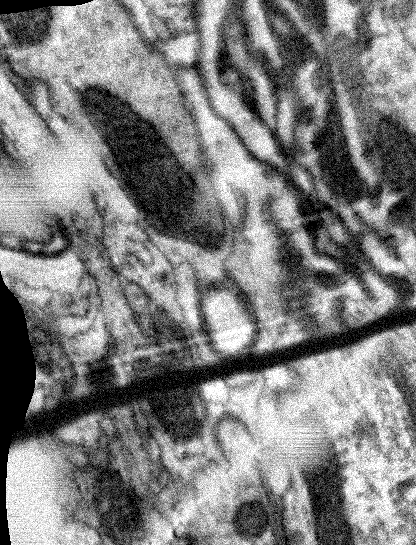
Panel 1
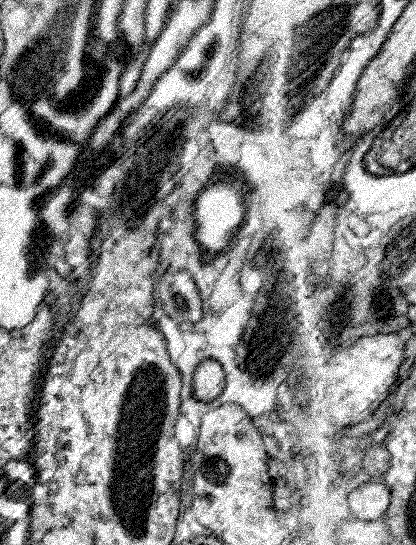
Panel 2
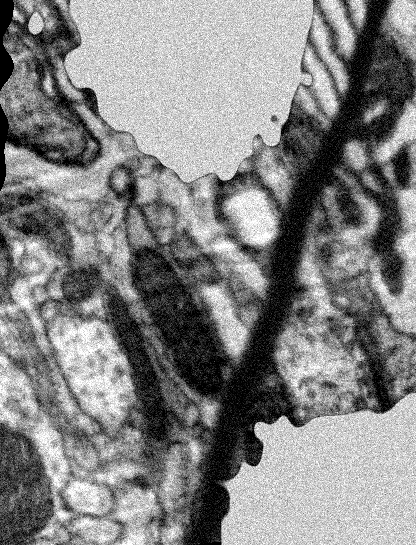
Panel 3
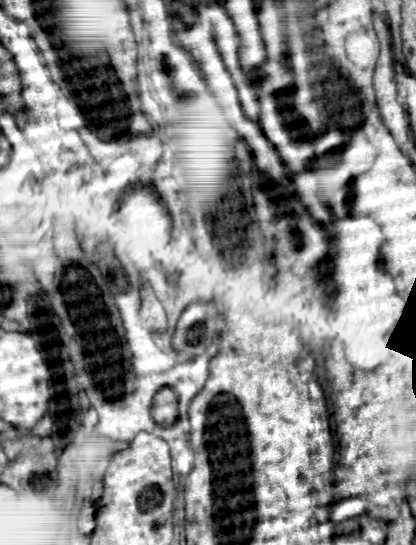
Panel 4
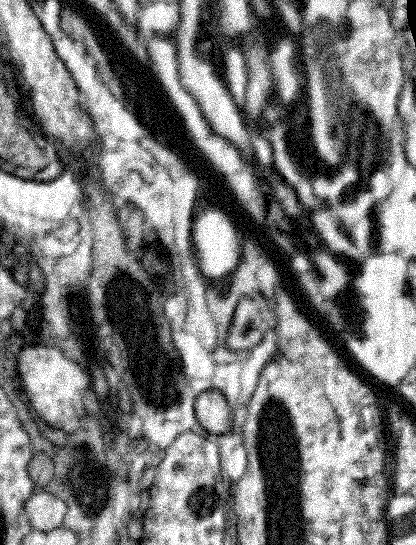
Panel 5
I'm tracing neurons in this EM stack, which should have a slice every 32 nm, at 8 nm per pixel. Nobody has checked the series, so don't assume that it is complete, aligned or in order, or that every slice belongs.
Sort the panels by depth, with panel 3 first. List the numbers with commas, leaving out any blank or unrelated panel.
3, 4, 2, 5, 1

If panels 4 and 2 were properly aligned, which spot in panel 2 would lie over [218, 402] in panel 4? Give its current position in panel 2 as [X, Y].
[155, 372]

